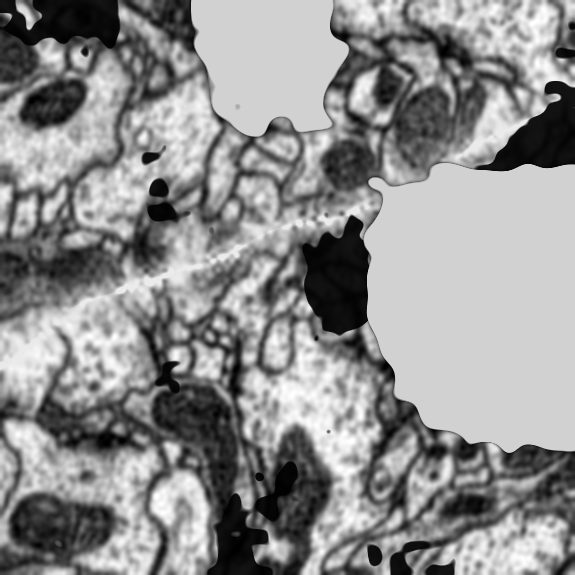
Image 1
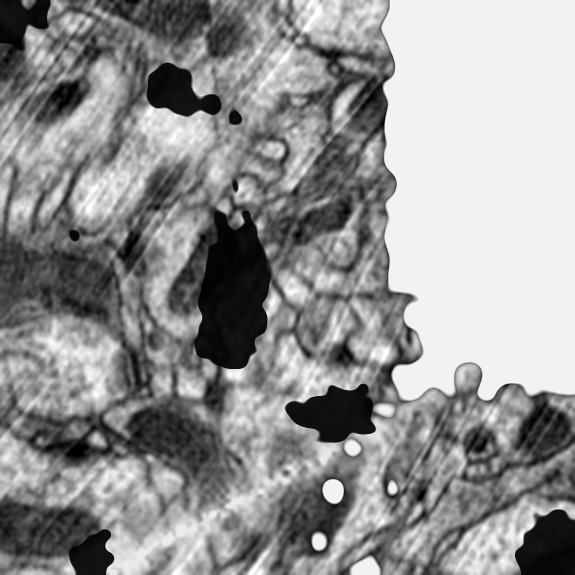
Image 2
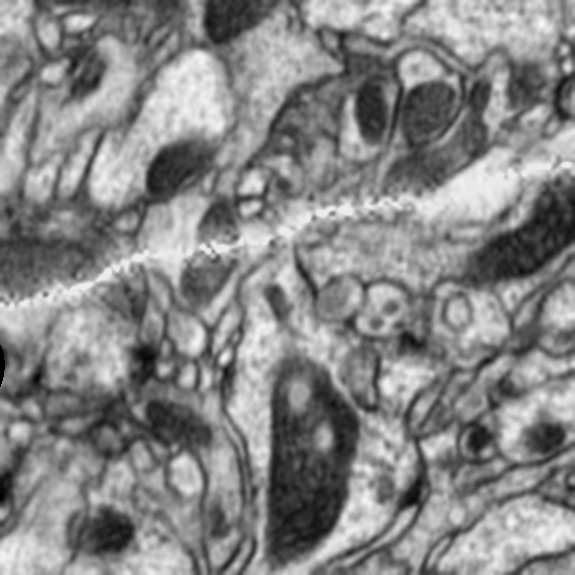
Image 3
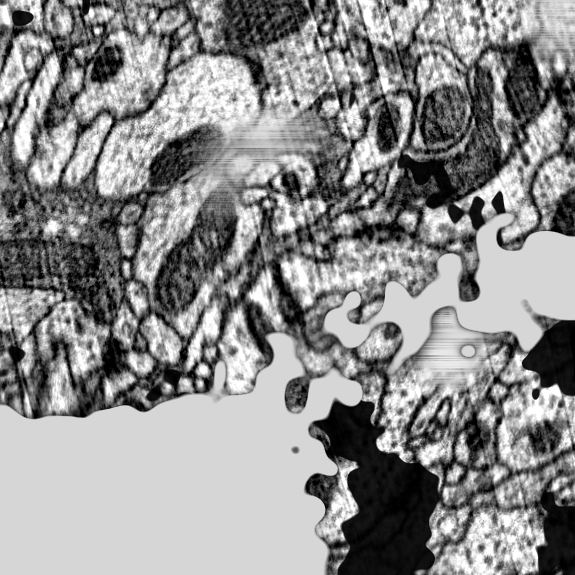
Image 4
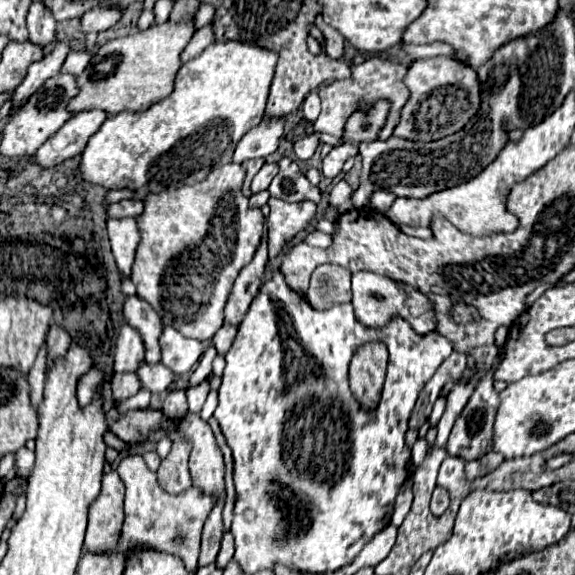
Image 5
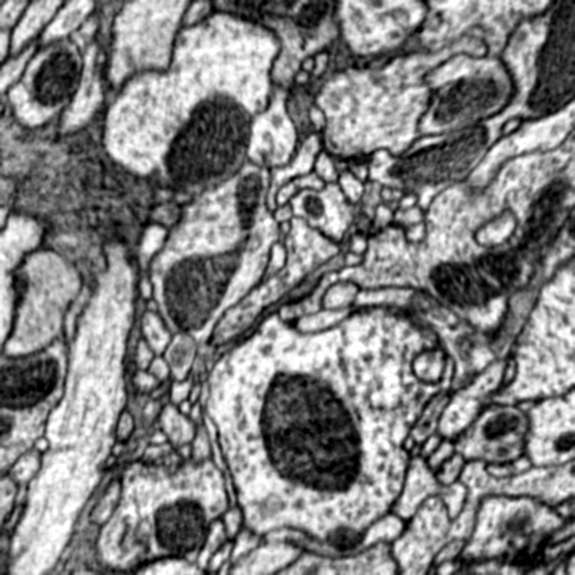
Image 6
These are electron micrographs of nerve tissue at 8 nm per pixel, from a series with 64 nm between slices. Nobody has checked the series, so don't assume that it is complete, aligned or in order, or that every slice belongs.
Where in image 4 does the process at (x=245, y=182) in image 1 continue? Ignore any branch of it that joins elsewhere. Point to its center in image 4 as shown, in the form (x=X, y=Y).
(x=267, y=167)

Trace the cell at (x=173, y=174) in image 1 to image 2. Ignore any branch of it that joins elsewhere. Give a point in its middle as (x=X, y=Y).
(x=165, y=137)

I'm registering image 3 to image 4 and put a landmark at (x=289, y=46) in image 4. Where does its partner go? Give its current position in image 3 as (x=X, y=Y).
(x=264, y=35)

